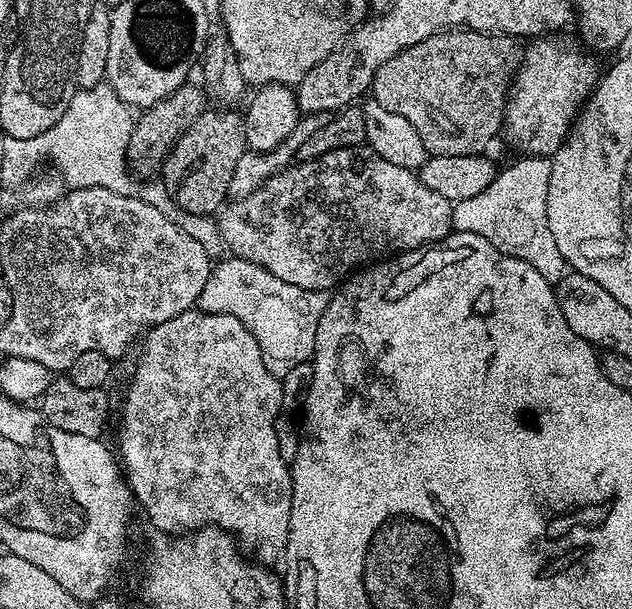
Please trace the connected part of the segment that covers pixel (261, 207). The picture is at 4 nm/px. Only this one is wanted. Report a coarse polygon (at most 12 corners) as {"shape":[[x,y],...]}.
{"shape":[[360,144],[216,221],[240,260],[336,289],[454,231],[454,201]]}

